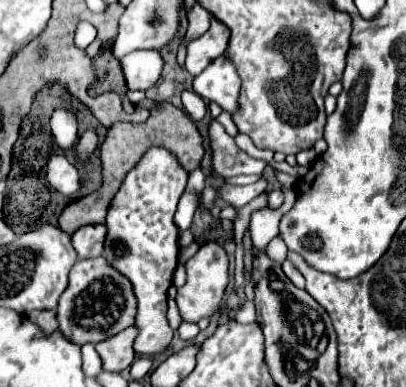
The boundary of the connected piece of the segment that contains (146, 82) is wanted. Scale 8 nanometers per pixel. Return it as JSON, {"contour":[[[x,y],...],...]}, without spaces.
{"contour":[[[133,51],[121,59],[127,87],[147,91],[153,87],[163,71],[163,57],[159,51]]]}

